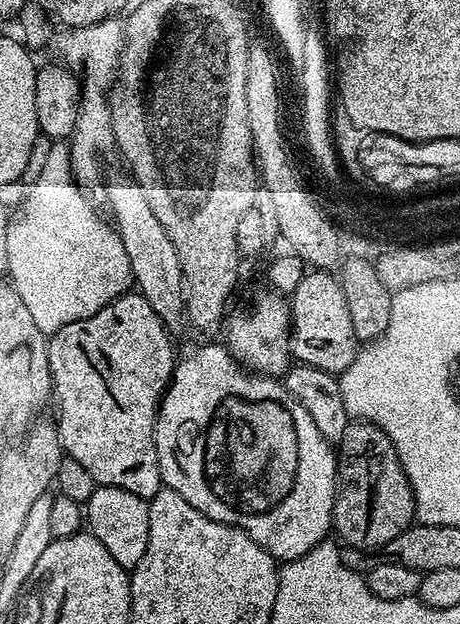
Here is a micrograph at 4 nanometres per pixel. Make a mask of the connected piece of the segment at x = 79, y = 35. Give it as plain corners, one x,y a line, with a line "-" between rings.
117,18
105,19
87,27
76,27
65,32
58,51
63,55
65,66
70,69
82,67
86,83
80,87
80,106
78,120
69,142
70,170
79,184
87,185
98,175
98,147
114,143
114,129
110,124
110,100
108,92
116,79
118,62
122,56
124,27

